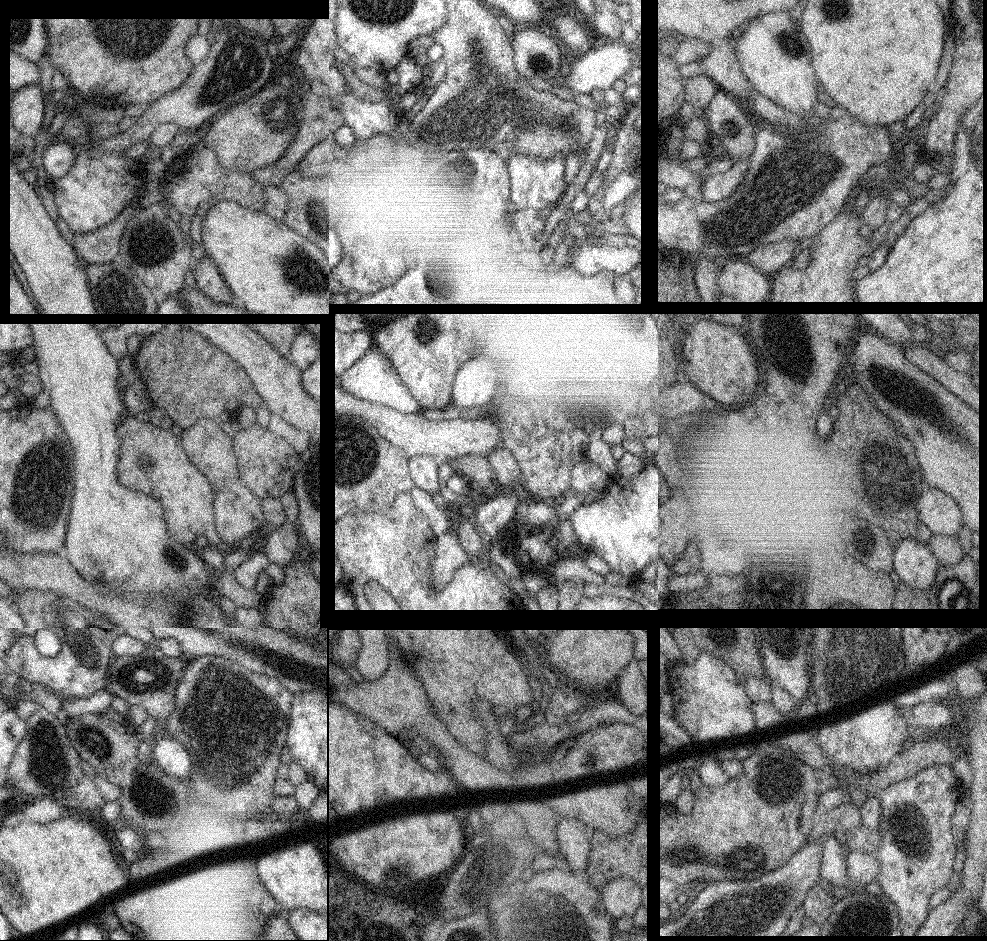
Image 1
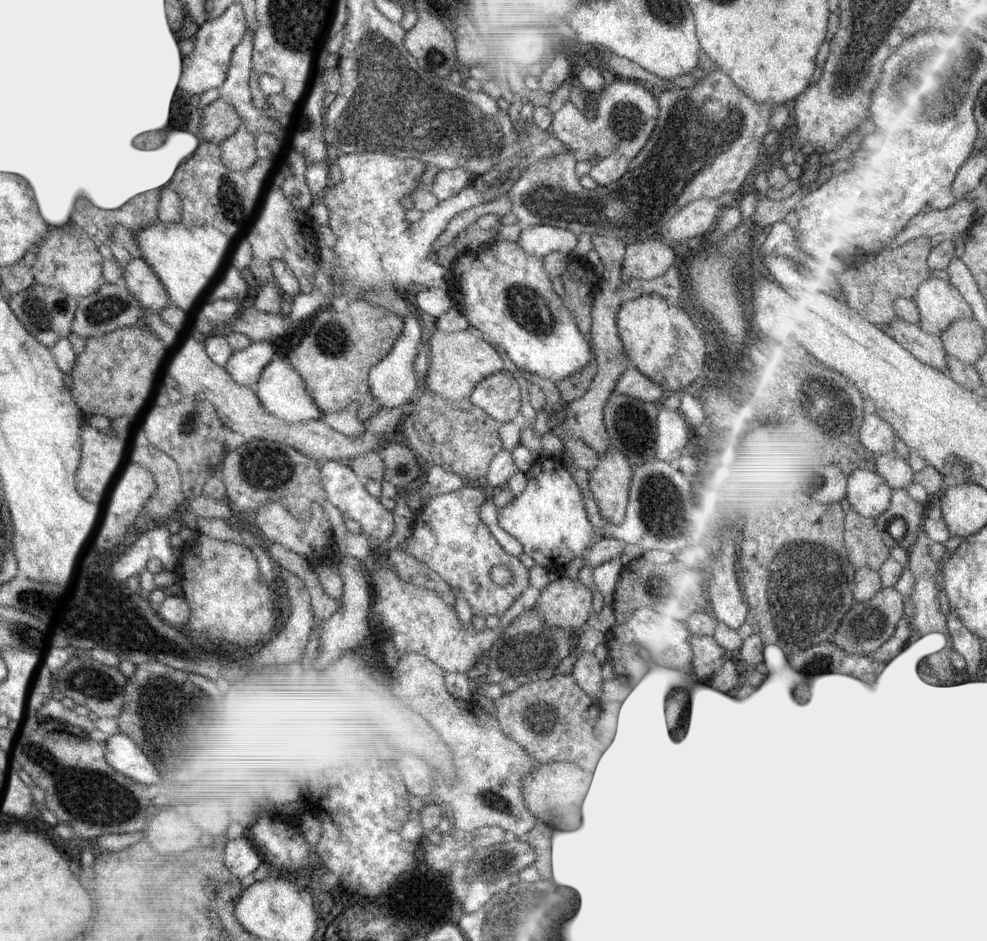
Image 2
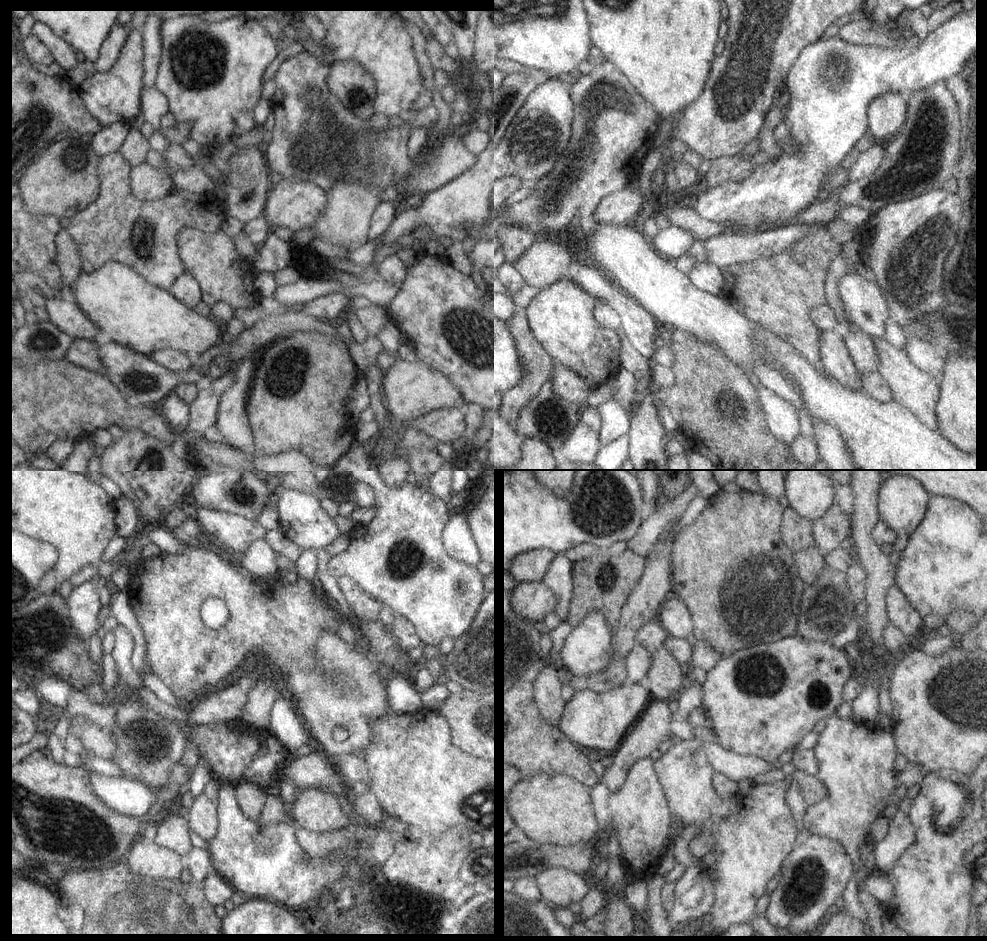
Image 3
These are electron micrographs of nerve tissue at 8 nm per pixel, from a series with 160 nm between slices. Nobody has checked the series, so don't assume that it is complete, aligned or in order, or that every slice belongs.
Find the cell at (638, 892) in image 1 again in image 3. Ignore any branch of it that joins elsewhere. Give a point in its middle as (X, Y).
(559, 888)

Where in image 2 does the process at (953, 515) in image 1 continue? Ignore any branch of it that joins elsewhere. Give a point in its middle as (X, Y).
(877, 435)

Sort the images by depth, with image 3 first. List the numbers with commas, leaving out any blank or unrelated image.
3, 2, 1

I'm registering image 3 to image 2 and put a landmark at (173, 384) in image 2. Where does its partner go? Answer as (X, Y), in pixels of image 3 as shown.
(132, 436)

